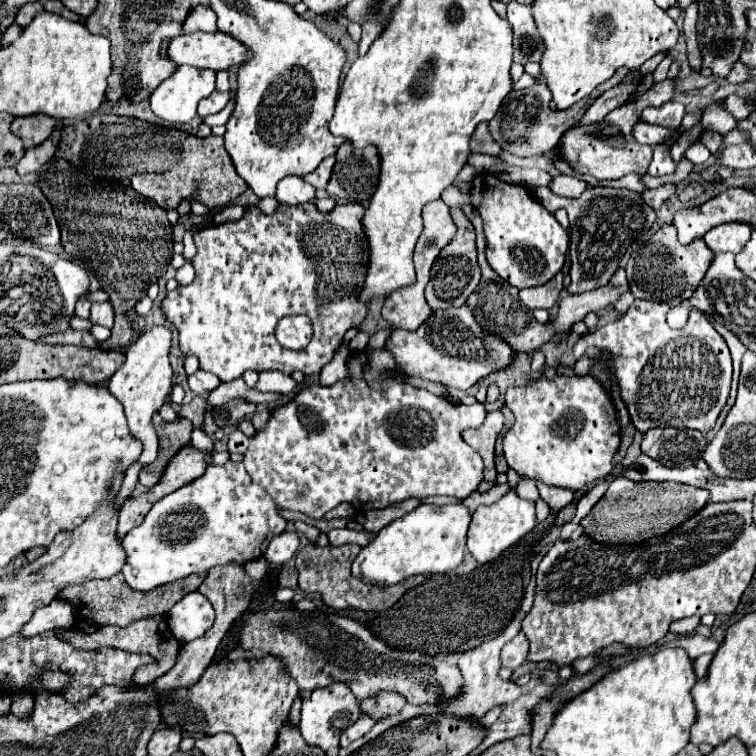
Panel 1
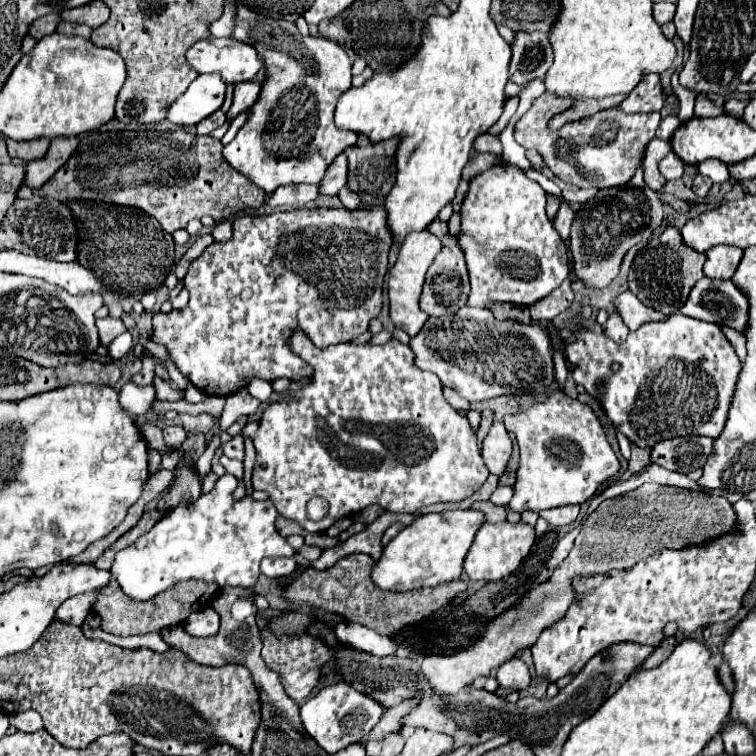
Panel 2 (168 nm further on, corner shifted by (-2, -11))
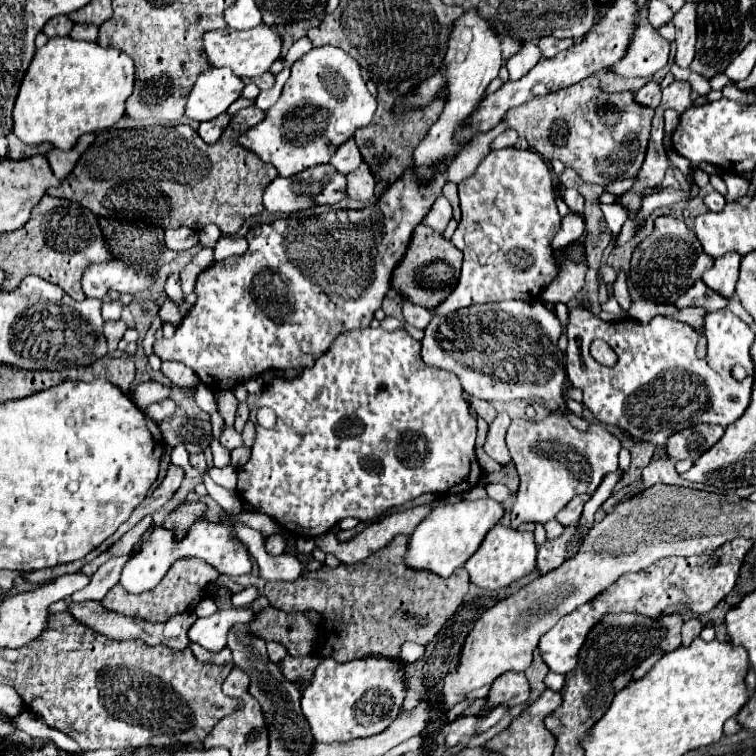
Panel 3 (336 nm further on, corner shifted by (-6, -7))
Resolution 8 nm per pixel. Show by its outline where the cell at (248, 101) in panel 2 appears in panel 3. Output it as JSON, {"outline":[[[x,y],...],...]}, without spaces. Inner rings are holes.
{"outline":[[[264,73],[260,77],[242,77],[242,81],[248,85],[248,83],[254,83],[258,89],[270,89],[274,85],[274,77],[272,73]]]}

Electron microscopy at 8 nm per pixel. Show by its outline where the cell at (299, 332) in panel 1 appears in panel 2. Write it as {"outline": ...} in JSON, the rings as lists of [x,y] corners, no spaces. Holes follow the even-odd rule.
{"outline":[[[296,331],[292,341],[290,341],[292,349],[304,357],[312,367],[314,367],[314,375],[312,381],[308,385],[304,385],[302,389],[294,391],[288,397],[282,397],[276,403],[270,403],[268,409],[262,413],[260,419],[260,427],[254,435],[254,447],[256,447],[256,467],[252,473],[252,485],[254,489],[266,491],[270,495],[270,501],[274,503],[276,511],[286,517],[296,521],[298,525],[302,525],[308,533],[324,533],[334,521],[342,519],[342,517],[350,517],[356,515],[358,511],[362,511],[368,505],[382,505],[384,509],[392,511],[392,513],[414,513],[420,507],[432,505],[432,503],[448,503],[448,501],[462,501],[472,497],[472,493],[476,493],[482,483],[488,477],[488,467],[484,465],[478,445],[476,445],[476,435],[470,429],[470,423],[466,419],[466,415],[460,415],[442,395],[442,383],[434,373],[422,371],[414,365],[414,353],[410,351],[410,345],[400,343],[398,339],[390,339],[384,345],[370,345],[370,343],[362,343],[362,345],[354,345],[354,343],[338,343],[334,347],[326,347],[320,349],[316,345],[310,343],[310,339],[306,335],[302,335],[302,331]],[[312,497],[324,497],[328,501],[328,513],[324,519],[320,521],[312,521],[306,517],[306,503]]]}

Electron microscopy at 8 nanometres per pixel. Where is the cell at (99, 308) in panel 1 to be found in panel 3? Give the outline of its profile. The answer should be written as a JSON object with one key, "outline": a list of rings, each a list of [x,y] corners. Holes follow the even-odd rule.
{"outline":[[[118,319],[118,321],[106,321],[104,323],[104,335],[106,335],[106,341],[108,341],[108,349],[110,351],[114,351],[118,347],[118,343],[124,337],[126,329],[128,327],[126,327],[126,323],[122,319]]]}

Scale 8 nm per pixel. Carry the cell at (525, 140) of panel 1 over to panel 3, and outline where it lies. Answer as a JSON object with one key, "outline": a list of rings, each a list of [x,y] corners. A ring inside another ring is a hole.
{"outline":[[[600,73],[600,91],[604,93],[620,93],[620,91],[638,91],[644,87],[646,79],[618,79],[610,73]]]}

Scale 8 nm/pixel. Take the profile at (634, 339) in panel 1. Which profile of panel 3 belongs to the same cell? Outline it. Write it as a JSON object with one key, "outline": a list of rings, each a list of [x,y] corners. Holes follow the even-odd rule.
{"outline":[[[574,305],[566,335],[566,373],[570,383],[584,391],[584,405],[600,423],[618,425],[634,439],[664,445],[670,435],[698,423],[728,427],[748,407],[752,387],[750,345],[754,333],[730,309],[708,313],[702,331],[698,331],[688,323],[666,317],[654,317],[646,325],[628,317],[618,323],[604,323],[586,307]],[[700,337],[706,337],[708,343],[702,359],[696,355]],[[594,339],[602,339],[614,349],[618,355],[614,367],[604,367],[590,355]],[[734,365],[746,369],[744,379],[734,379]]]}

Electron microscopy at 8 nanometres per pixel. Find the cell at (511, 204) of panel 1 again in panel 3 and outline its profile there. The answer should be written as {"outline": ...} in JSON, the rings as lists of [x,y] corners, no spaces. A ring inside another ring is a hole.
{"outline":[[[492,149],[488,157],[482,159],[478,169],[458,185],[458,193],[462,219],[452,235],[452,243],[464,253],[464,263],[458,289],[454,295],[450,295],[450,299],[446,299],[446,303],[442,303],[442,307],[434,311],[434,315],[448,315],[456,309],[476,303],[496,303],[510,299],[532,301],[560,273],[556,251],[552,247],[552,239],[560,229],[560,215],[554,203],[554,187],[548,163],[532,149]]]}

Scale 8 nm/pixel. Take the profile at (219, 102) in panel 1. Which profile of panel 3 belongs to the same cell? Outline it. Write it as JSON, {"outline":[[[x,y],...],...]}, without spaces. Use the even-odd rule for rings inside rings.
{"outline":[[[222,113],[222,115],[218,115],[218,117],[210,119],[210,121],[200,123],[200,127],[198,127],[198,135],[200,135],[206,143],[216,143],[218,137],[222,135],[222,131],[226,129],[228,123],[230,123],[230,115]]]}

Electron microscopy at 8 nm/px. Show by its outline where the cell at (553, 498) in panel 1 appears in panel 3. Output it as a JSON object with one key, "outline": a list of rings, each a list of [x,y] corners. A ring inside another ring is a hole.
{"outline":[[[578,495],[578,497],[574,497],[574,499],[556,515],[556,521],[560,521],[565,527],[576,523],[576,521],[580,519],[582,507],[584,507],[584,503],[586,503],[588,499],[590,499],[588,495]]]}

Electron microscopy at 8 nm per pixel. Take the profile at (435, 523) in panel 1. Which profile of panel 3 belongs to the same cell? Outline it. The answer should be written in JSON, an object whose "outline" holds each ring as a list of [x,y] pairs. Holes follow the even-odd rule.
{"outline":[[[478,499],[478,501],[458,501],[454,505],[436,507],[426,519],[422,519],[414,533],[408,539],[408,549],[404,553],[406,567],[414,571],[430,571],[438,577],[448,579],[454,569],[462,567],[478,549],[490,527],[494,527],[504,509],[494,499]]]}

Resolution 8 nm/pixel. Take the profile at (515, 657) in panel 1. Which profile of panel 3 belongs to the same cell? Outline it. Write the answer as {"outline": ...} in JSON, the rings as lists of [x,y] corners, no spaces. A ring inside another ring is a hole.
{"outline":[[[508,671],[506,675],[500,675],[492,683],[492,689],[488,693],[490,709],[494,709],[500,703],[506,703],[510,707],[520,705],[520,703],[524,703],[528,699],[528,695],[530,695],[530,683],[528,683],[526,675]]]}

